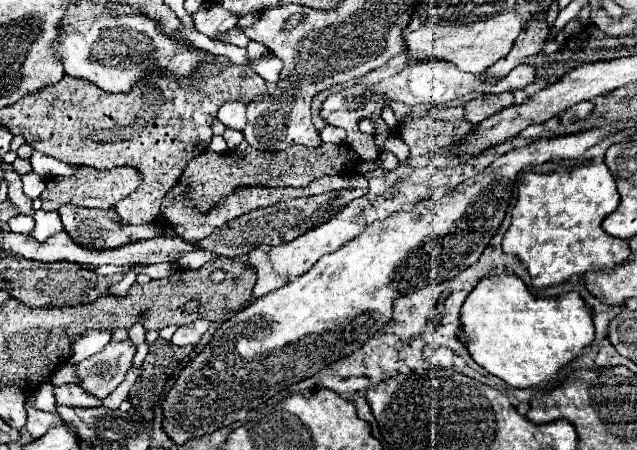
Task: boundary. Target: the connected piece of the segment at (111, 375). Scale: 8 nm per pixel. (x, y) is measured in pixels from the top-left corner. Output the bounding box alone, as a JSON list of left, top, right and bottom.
[77,340,135,398]

